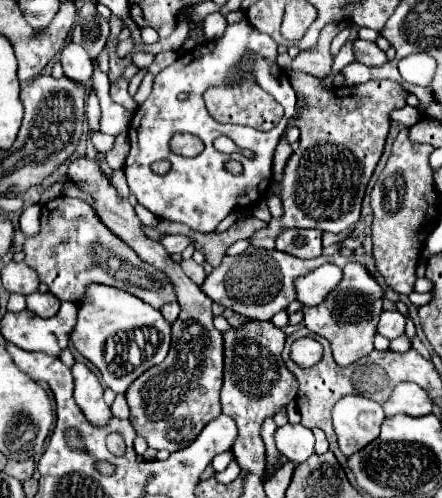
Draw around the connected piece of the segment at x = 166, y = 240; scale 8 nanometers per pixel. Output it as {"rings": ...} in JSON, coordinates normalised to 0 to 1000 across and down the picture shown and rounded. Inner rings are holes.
{"rings":[[[371,474],[367,478],[367,494],[380,502],[380,506],[398,506],[398,510],[407,510],[425,490],[434,490],[439,482],[430,478],[430,474]]]}

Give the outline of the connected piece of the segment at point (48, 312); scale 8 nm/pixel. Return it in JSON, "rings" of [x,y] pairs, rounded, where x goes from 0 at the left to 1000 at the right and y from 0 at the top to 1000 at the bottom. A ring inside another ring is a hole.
{"rings":[[[77,586],[63,594],[63,622],[77,622],[81,635],[118,639],[118,635],[127,635],[131,618],[136,618],[136,602],[127,594],[118,594],[113,586],[109,590]]]}

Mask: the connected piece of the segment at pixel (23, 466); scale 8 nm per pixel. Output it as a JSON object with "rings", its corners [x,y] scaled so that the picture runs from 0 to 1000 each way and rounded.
{"rings":[[[23,924],[23,928],[14,932],[9,948],[23,952],[23,956],[32,956],[32,960],[41,960],[45,968],[59,968],[59,964],[72,960],[77,940],[81,940],[81,936],[77,936],[77,924],[54,924],[54,928],[32,928],[32,924]]]}

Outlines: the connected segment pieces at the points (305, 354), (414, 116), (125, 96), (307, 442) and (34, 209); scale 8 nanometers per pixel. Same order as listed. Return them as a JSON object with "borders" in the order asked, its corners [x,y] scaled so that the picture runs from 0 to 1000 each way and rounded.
{"borders":[[[[674,679],[661,691],[656,719],[679,735],[679,739],[706,739],[724,727],[729,719],[729,691],[710,679]]],[[[914,213],[910,221],[887,225],[887,241],[900,245],[900,249],[910,249],[910,253],[919,253],[919,257],[928,257],[932,249],[941,249],[950,237],[955,237],[950,225],[941,217],[932,217],[932,213]]],[[[267,157],[253,173],[249,173],[249,197],[267,209],[276,209],[285,221],[308,221],[312,209],[303,205],[303,197],[290,189],[290,161],[281,157]]],[[[647,851],[624,863],[624,900],[656,928],[679,932],[710,912],[710,871],[683,851]]],[[[86,410],[63,414],[50,434],[45,434],[45,462],[54,466],[54,474],[81,474],[81,466],[90,466],[90,430],[93,416]]]]}

